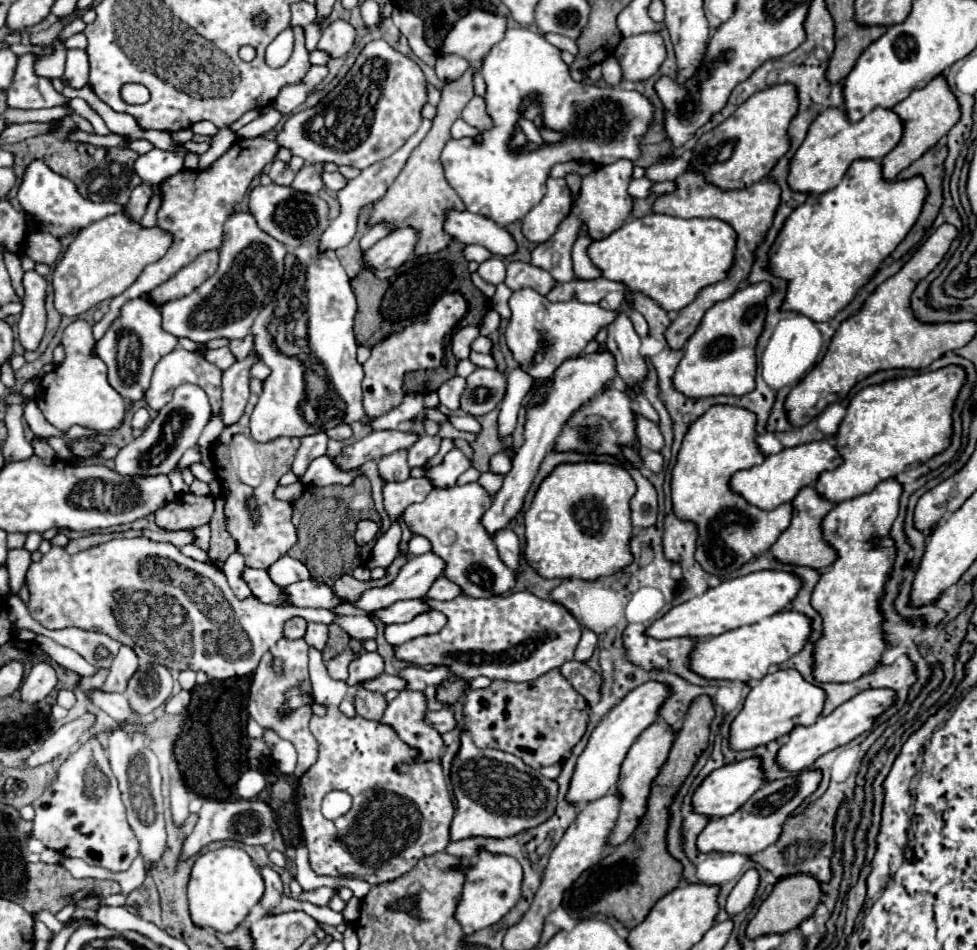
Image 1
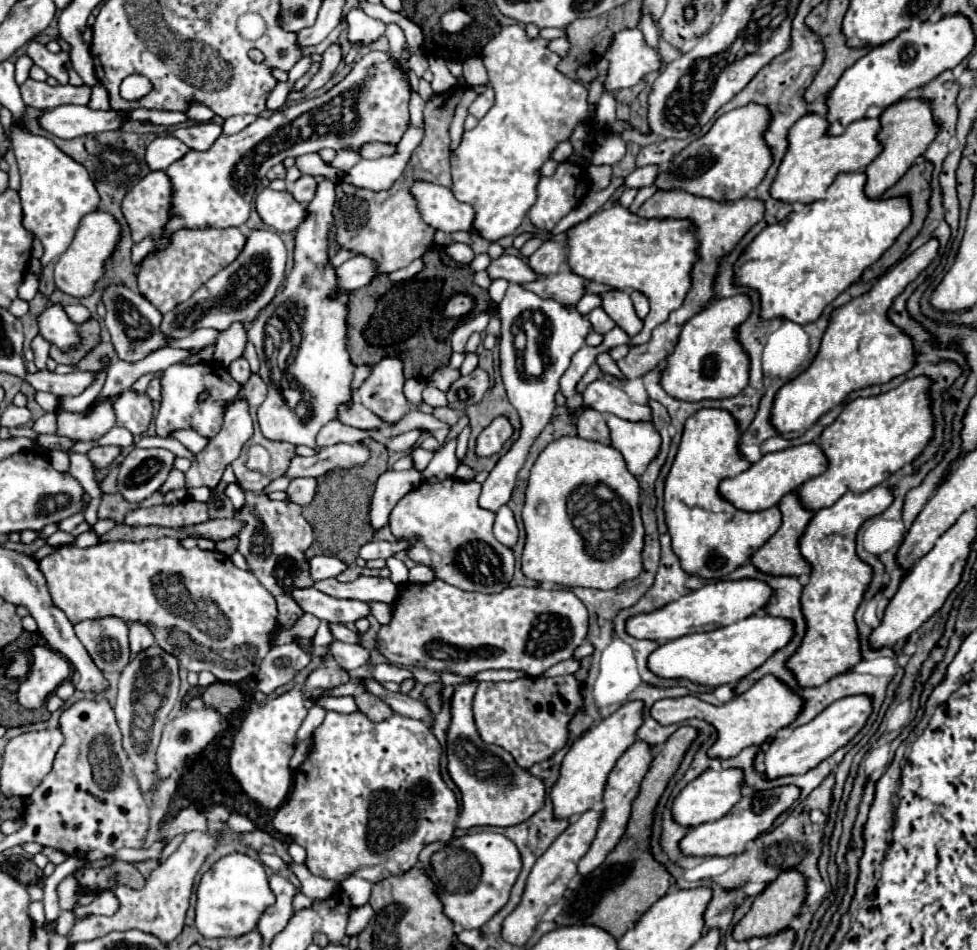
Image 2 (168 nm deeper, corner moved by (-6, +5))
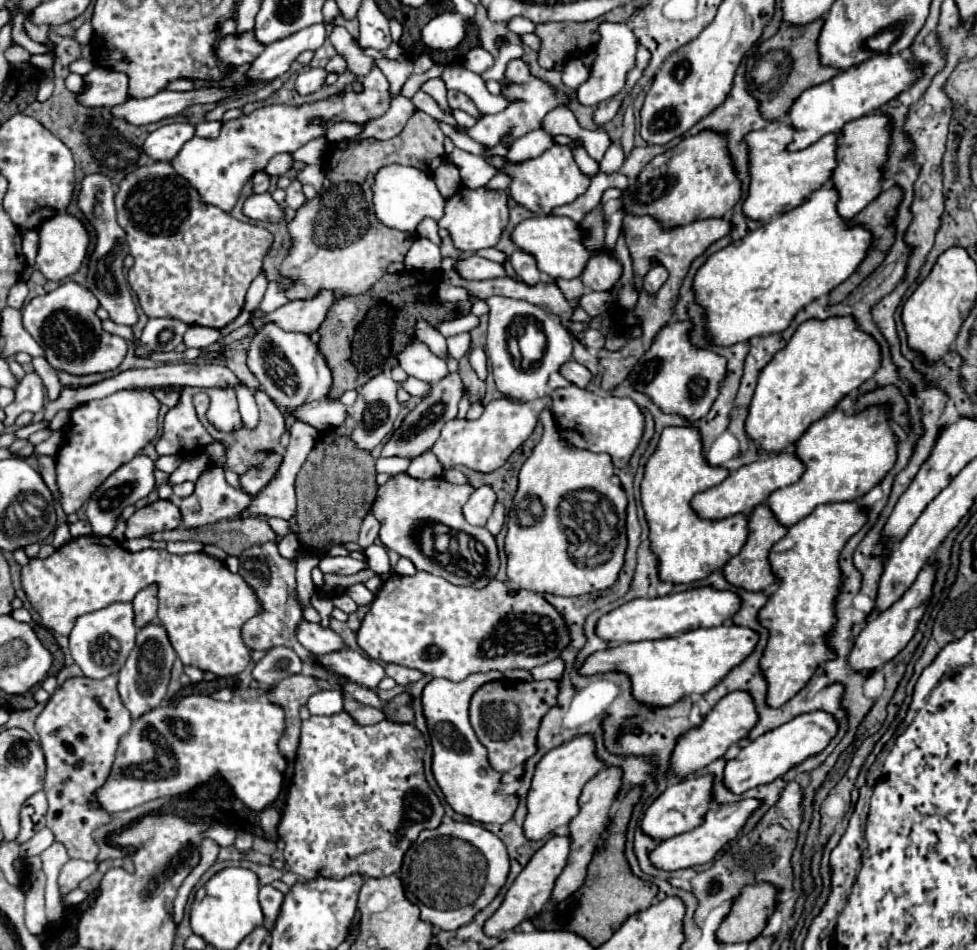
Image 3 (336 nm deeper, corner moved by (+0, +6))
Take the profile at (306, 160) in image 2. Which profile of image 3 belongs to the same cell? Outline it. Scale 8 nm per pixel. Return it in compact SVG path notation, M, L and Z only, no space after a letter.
M277 154L269 160L269 164L265 166L265 170L259 170L259 172L265 172L269 176L283 176L293 164L293 158L291 154Z

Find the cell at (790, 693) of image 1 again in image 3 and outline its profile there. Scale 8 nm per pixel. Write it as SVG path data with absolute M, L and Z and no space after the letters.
M741 692L727 694L725 698L721 698L721 702L717 702L711 708L711 712L703 718L703 722L697 728L687 730L685 734L681 734L677 738L675 750L669 760L667 776L681 776L683 778L691 772L705 768L713 760L721 758L729 750L731 744L737 744L739 740L743 740L755 724L757 724L757 714L755 714L755 706L753 706L753 700L749 698L749 694L741 694Z

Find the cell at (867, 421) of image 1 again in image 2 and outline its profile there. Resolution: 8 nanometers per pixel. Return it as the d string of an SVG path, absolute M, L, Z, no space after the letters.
M919 375L903 381L897 389L875 397L857 397L843 407L839 417L825 427L819 445L823 447L829 469L815 479L809 479L799 489L799 499L805 507L819 511L837 503L847 491L863 493L879 483L885 483L891 473L913 463L931 443L935 417L931 411L931 379Z

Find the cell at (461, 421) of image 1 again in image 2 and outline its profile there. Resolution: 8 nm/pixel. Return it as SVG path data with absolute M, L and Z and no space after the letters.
M427 385L427 387L423 389L423 401L425 401L427 405L433 405L433 407L447 407L447 397L445 397L445 393L439 391L439 389L435 389L435 387L431 387L431 385Z

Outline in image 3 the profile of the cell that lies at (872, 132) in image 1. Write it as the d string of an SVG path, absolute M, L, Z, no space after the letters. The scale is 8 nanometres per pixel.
M789 124L777 126L775 130L757 130L743 136L749 156L749 192L743 202L743 216L755 222L767 222L777 214L793 210L811 192L819 190L825 182L829 182L829 174L833 166L837 166L837 134L827 134L817 140L813 146L789 152L787 144L793 140L793 128Z

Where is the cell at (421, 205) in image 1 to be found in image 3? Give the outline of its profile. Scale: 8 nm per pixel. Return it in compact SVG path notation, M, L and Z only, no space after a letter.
M419 110L407 120L403 132L391 140L371 140L367 144L361 140L343 140L327 146L323 188L287 224L291 246L279 268L279 274L291 282L285 290L287 300L311 300L321 290L335 292L335 300L357 296L367 292L387 272L391 262L403 262L417 234L389 230L377 222L371 202L373 174L387 164L405 164L435 172L445 160L443 154L443 132L431 116Z

